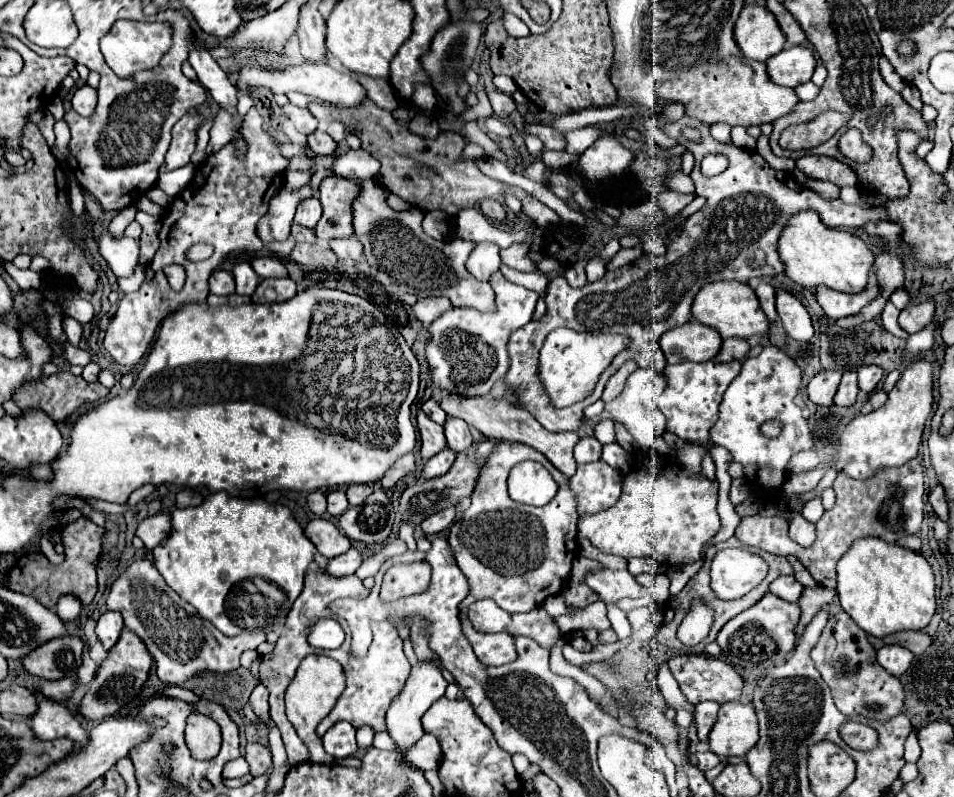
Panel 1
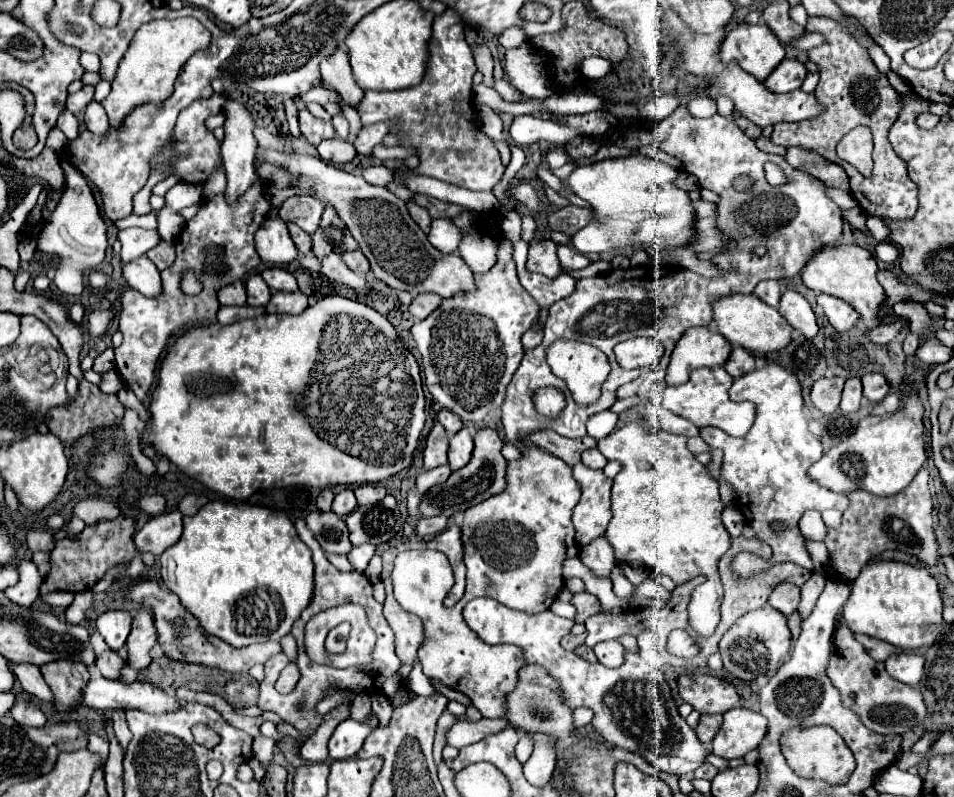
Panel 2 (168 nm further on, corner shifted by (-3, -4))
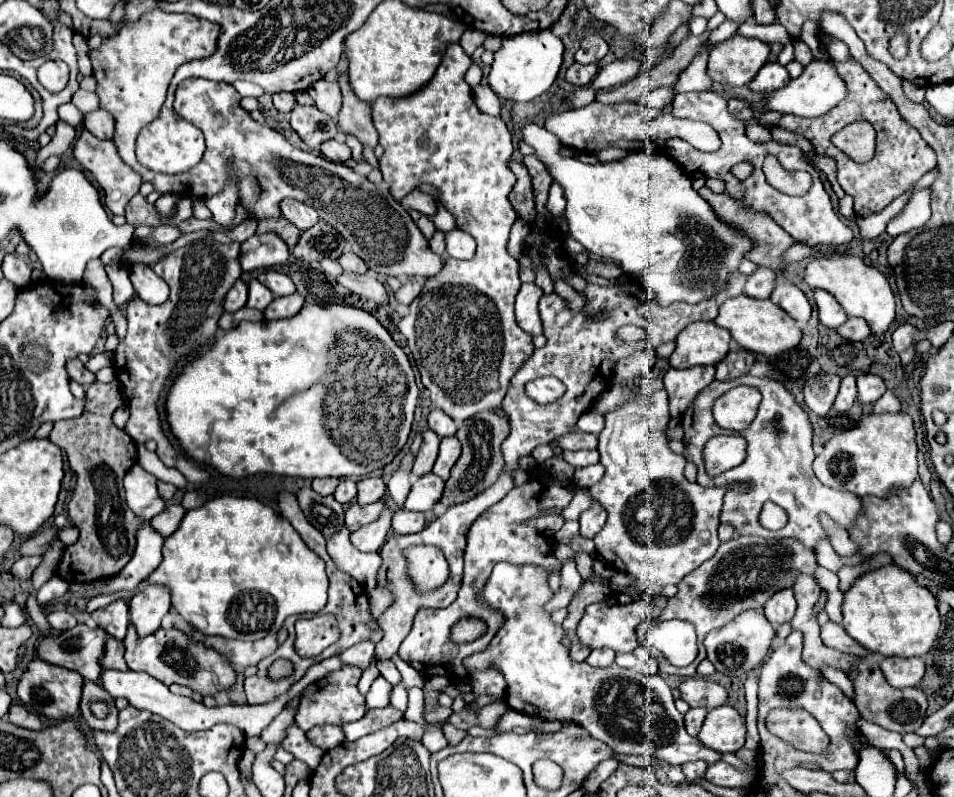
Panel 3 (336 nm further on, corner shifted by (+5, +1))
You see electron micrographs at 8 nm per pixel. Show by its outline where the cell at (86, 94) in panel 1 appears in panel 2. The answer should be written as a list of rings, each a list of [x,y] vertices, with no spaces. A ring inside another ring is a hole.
[[[91,101],[91,103],[87,105],[87,109],[85,109],[85,125],[87,125],[87,129],[89,129],[91,133],[95,133],[95,135],[105,135],[105,133],[111,129],[111,125],[109,125],[109,121],[107,121],[107,113],[103,111],[101,103]]]

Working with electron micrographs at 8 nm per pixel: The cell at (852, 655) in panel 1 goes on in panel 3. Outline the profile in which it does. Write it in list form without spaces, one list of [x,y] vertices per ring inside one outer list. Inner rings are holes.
[[[859,658],[859,662],[851,662],[847,676],[849,676],[849,680],[853,682],[853,688],[855,688],[853,704],[857,706],[859,714],[867,722],[873,722],[873,724],[877,724],[885,730],[893,730],[893,732],[899,732],[899,734],[915,732],[915,728],[919,728],[923,724],[925,712],[927,712],[927,698],[925,698],[921,688],[903,688],[903,690],[893,688],[883,678],[883,672],[879,670],[877,662],[873,662],[869,658]]]

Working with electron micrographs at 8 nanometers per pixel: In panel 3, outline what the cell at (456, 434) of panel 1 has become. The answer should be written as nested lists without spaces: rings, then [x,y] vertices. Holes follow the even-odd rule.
[[[449,436],[449,438],[443,438],[441,440],[441,450],[439,450],[439,456],[437,456],[437,462],[433,466],[433,472],[439,474],[443,480],[447,480],[447,474],[451,470],[451,466],[457,462],[461,454],[461,442],[457,436]]]

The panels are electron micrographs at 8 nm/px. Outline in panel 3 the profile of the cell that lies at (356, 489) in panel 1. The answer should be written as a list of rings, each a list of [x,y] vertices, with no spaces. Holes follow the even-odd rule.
[[[363,478],[357,482],[357,502],[359,504],[371,504],[385,494],[385,482],[381,478]]]

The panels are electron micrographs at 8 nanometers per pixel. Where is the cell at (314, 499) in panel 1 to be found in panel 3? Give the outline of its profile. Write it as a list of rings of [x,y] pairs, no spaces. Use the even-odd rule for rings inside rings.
[[[317,478],[313,480],[313,490],[319,492],[321,496],[329,496],[335,492],[335,486],[339,484],[339,478]]]

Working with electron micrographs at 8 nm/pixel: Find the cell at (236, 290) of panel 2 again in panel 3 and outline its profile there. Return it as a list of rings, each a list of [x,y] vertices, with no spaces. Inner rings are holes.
[[[237,280],[233,284],[233,288],[225,294],[223,308],[225,308],[225,312],[235,312],[235,310],[243,308],[245,302],[247,302],[247,284],[243,280]]]

